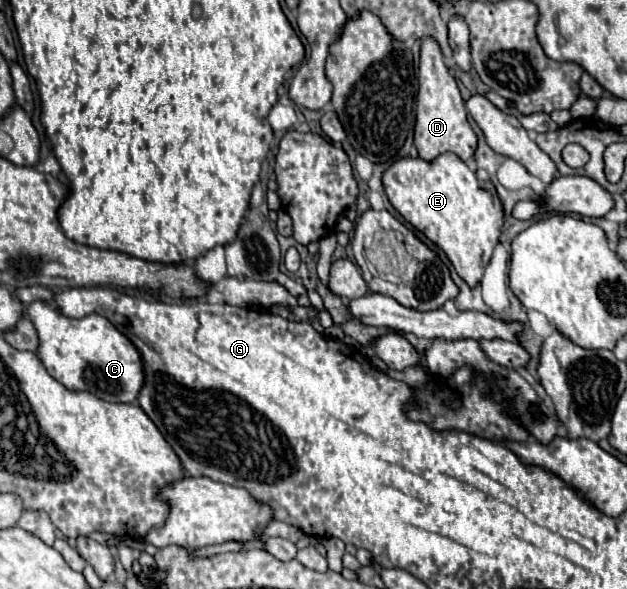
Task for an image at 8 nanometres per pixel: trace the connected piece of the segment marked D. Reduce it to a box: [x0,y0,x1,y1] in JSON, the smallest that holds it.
[415,37,477,161]

